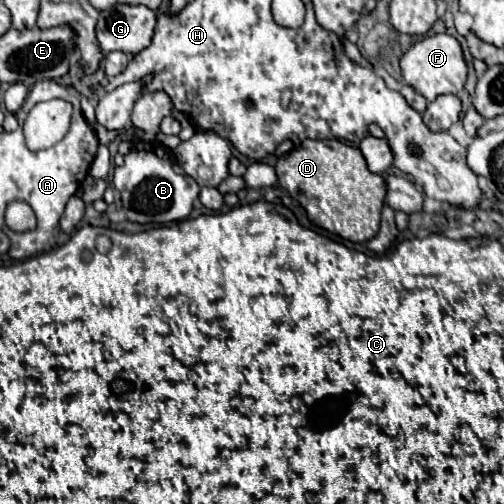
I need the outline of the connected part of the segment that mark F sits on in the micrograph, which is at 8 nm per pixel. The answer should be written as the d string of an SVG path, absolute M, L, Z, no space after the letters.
M432 34L418 40L402 58L400 58L402 78L408 86L420 92L428 102L440 94L458 94L466 82L466 62L458 40L450 34Z

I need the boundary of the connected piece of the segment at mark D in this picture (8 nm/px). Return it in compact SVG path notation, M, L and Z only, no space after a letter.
M314 140L314 142L306 142L306 146L300 146L284 156L278 158L276 162L276 176L280 186L302 204L302 208L306 210L308 218L312 224L316 224L318 228L324 228L344 240L350 242L366 242L372 236L376 236L378 226L380 226L380 210L384 206L384 176L380 174L372 174L366 168L364 156L356 146L344 144L340 140Z

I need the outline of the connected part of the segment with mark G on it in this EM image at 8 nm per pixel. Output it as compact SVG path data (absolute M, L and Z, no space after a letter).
M116 4L100 12L96 36L102 52L122 50L132 56L150 44L154 34L156 14L146 6Z

